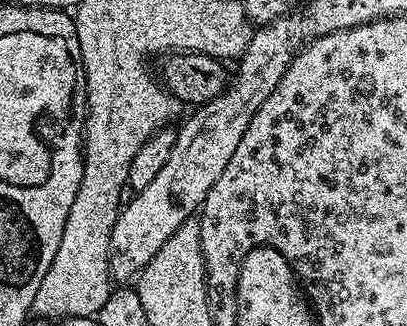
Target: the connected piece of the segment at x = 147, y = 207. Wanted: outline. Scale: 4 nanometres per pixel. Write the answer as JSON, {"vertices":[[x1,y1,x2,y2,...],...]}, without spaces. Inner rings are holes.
{"vertices":[[278,21,250,34,247,49,236,60,237,76,234,79,232,76,231,85,226,86,219,97,200,104,194,110,197,112,187,116,185,124,176,128,174,147,163,169,151,185,136,192,132,196,134,199,118,211,109,242,109,274,114,284,128,284,142,274,179,225,200,212,207,193,211,193,215,181,219,181,219,173,227,169,227,161,231,161,235,149,239,149,239,141,243,141,251,117,255,117,263,101,275,93,275,85,279,85,283,73,287,73,291,65,295,46,287,24]]}

